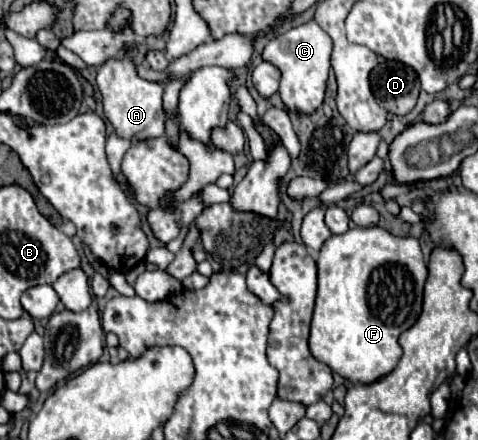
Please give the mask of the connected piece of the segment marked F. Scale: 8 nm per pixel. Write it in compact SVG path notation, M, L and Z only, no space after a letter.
M355 227L343 235L331 235L317 257L319 289L311 321L311 355L329 365L351 383L375 383L395 369L401 359L399 335L407 331L421 315L423 285L427 265L417 239L401 239L381 227Z

